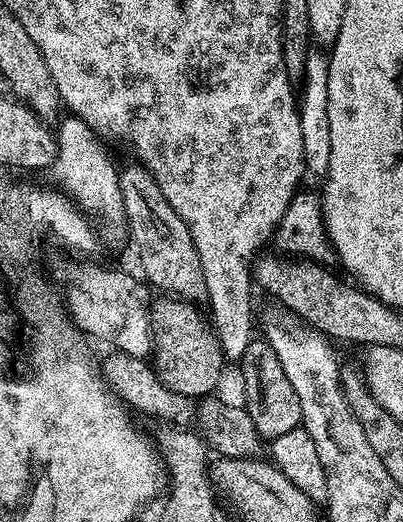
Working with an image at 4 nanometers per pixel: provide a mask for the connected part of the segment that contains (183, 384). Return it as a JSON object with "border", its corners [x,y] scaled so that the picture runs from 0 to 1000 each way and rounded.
{"border":[[[400,565],[370,586],[370,632],[380,644],[375,699],[390,724],[424,749],[481,764],[509,764],[548,730],[548,705],[563,699],[538,640],[486,582],[447,569]]]}

